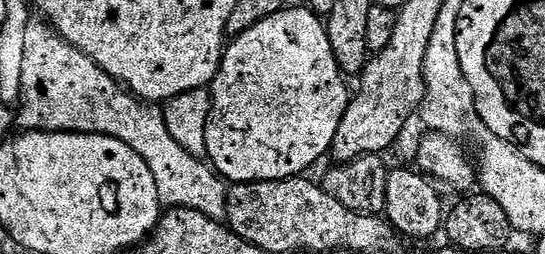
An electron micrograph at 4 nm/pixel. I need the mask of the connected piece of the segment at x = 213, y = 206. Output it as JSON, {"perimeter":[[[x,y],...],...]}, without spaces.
{"perimeter":[[[32,20],[29,24],[29,29],[25,31],[25,57],[23,67],[21,68],[21,96],[17,103],[17,126],[23,132],[38,132],[40,134],[100,134],[101,136],[109,136],[113,140],[121,140],[121,144],[129,144],[129,148],[133,148],[133,152],[137,152],[137,156],[141,156],[141,160],[145,160],[145,164],[149,164],[149,172],[153,172],[153,184],[157,184],[157,196],[164,207],[189,208],[216,220],[223,220],[227,217],[228,183],[204,159],[185,152],[185,148],[181,148],[181,144],[177,144],[177,140],[173,140],[173,136],[169,136],[169,130],[165,128],[162,113],[158,109],[144,104],[130,90],[120,86],[98,64],[93,60],[89,60],[89,56],[85,56],[85,52],[73,48],[73,44],[69,44],[64,40],[53,29],[51,23],[46,20]]]}

